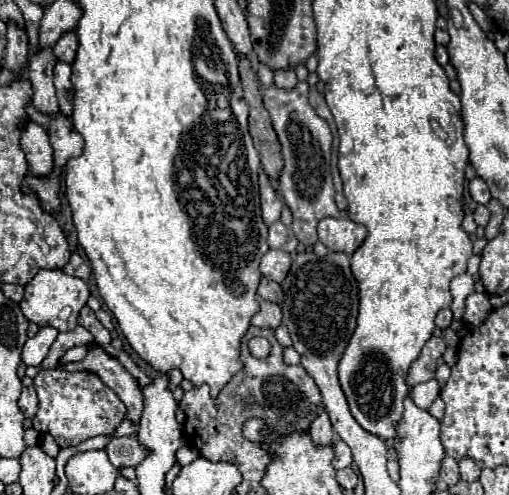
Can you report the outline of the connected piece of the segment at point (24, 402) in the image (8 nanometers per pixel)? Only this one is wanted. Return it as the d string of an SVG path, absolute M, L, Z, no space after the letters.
M34 386L22 388L22 396L18 400L18 406L20 406L20 410L24 412L26 418L32 418L36 414L36 410L38 410L38 398L36 398Z

